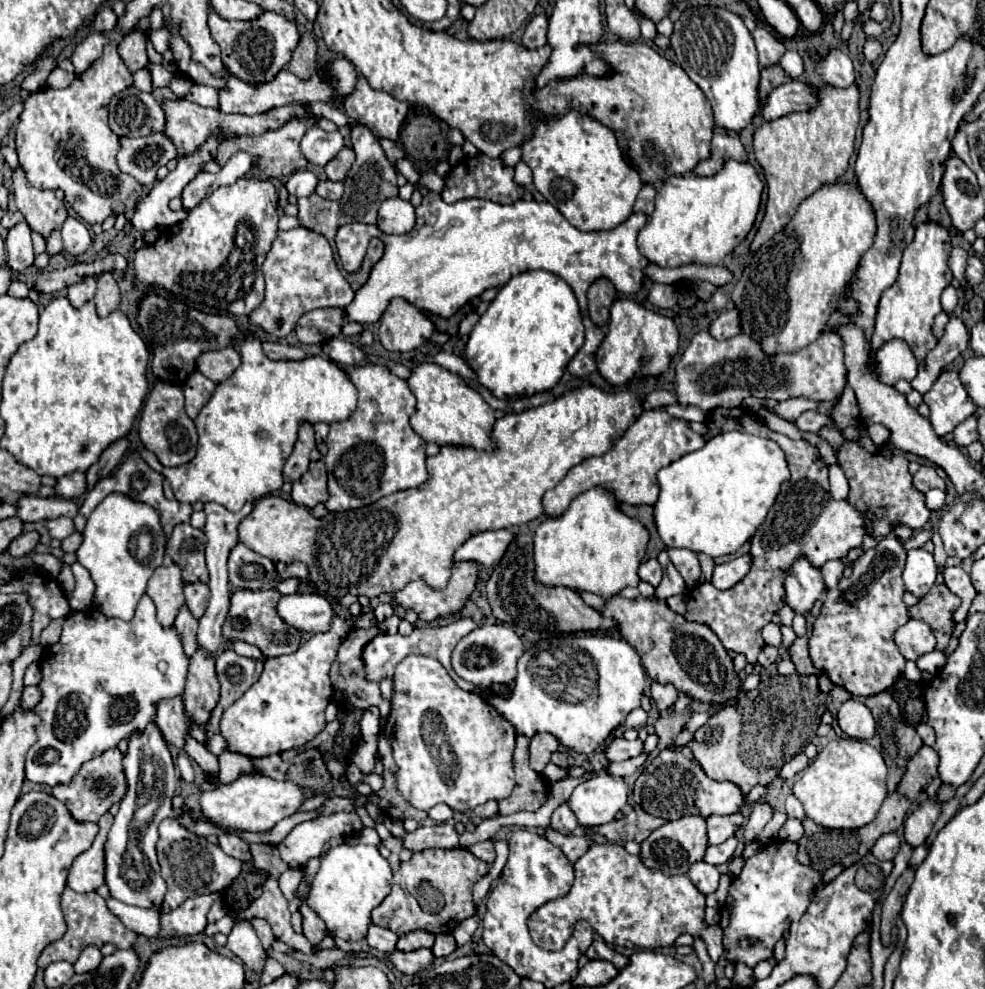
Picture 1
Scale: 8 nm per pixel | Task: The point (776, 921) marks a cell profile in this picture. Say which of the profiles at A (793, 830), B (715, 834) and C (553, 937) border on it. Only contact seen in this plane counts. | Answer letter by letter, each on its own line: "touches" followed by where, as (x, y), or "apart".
A: touches (787, 840)
B: apart
C: touches (722, 943)

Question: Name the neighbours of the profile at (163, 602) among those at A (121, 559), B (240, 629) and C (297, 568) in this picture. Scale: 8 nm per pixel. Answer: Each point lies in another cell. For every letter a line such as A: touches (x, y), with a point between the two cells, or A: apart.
A: touches (150, 578)
B: apart
C: apart

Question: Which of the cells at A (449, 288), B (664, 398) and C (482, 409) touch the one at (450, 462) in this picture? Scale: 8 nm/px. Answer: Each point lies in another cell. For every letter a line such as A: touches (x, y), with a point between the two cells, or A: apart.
A: apart
B: touches (643, 403)
C: touches (474, 446)

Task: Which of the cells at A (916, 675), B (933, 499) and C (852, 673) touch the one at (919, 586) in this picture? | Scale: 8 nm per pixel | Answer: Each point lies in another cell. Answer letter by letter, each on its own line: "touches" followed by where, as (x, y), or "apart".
A: apart
B: apart
C: touches (903, 571)

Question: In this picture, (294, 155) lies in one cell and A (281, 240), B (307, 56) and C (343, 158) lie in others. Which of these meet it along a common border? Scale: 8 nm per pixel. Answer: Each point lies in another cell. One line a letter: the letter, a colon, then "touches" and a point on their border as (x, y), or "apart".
A: apart
B: apart
C: apart

